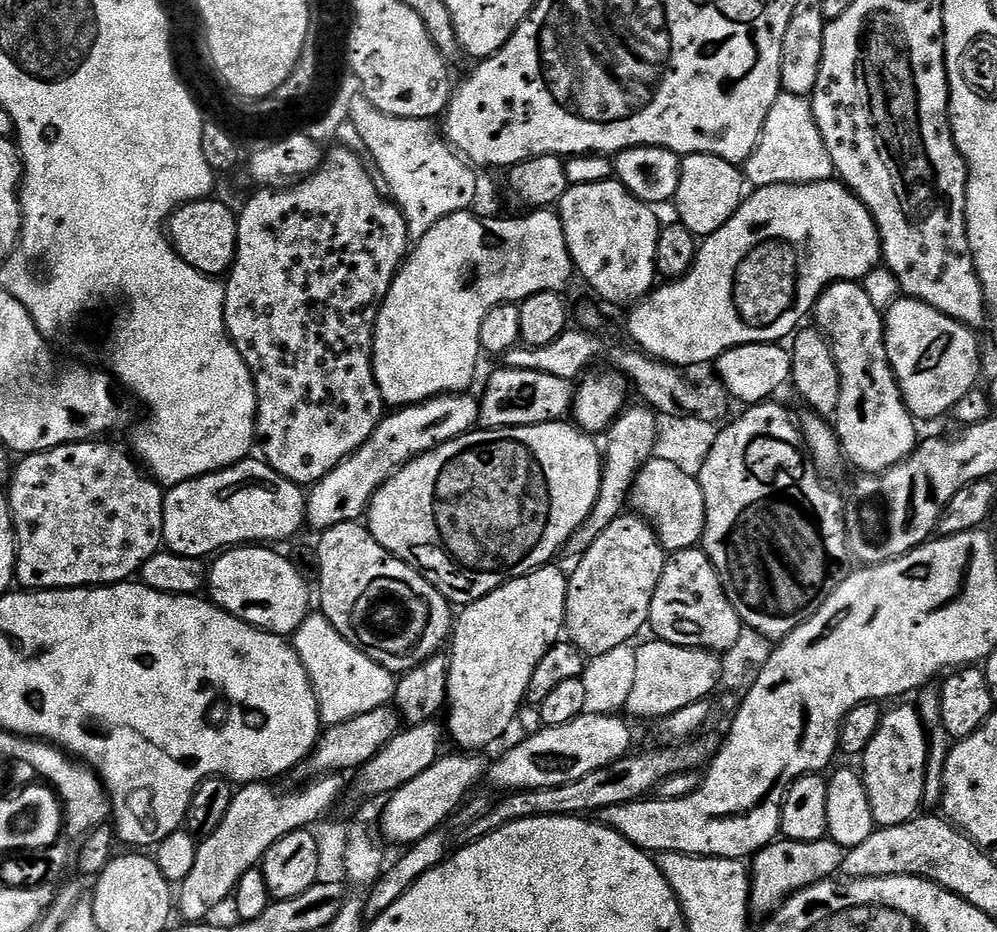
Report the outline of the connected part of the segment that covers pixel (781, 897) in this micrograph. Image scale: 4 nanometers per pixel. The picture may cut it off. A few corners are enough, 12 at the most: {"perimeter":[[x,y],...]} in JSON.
{"perimeter":[[773,840],[750,860],[751,911],[833,879],[846,849]]}

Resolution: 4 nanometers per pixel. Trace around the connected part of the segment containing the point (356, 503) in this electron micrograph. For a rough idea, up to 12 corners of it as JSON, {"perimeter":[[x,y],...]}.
{"perimeter":[[472,394],[389,411],[307,493],[307,527],[359,521],[414,456],[473,431]]}

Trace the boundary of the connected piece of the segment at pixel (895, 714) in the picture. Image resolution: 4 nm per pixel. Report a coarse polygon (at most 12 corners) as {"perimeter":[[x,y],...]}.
{"perimeter":[[913,705],[887,709],[862,754],[877,826],[916,819],[929,729]]}

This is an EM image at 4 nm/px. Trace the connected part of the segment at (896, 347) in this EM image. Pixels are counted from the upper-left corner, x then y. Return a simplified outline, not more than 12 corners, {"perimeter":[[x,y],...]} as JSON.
{"perimeter":[[911,298],[884,345],[917,421],[947,417],[980,376],[967,324]]}

